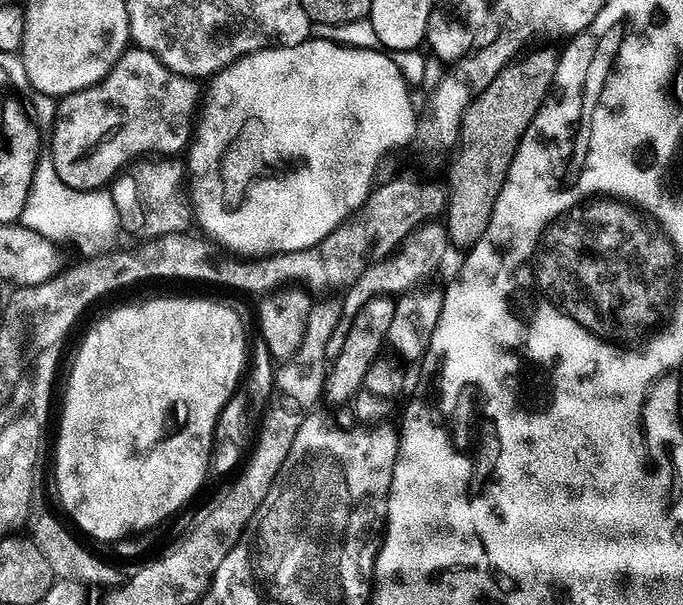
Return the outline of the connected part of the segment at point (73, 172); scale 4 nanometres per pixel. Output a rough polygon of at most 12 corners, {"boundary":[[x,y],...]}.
{"boundary":[[129,47],[59,97],[50,159],[104,188],[141,154],[183,153],[193,77]]}

